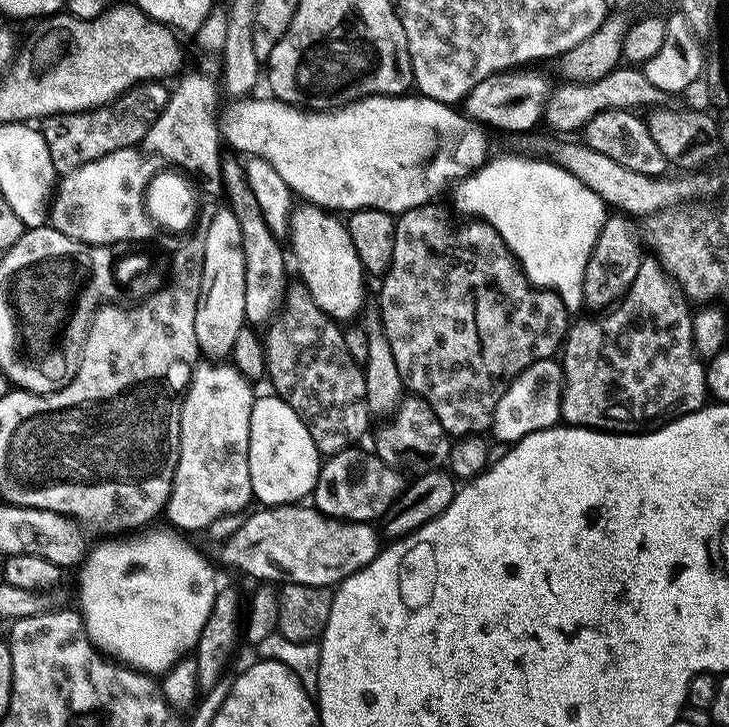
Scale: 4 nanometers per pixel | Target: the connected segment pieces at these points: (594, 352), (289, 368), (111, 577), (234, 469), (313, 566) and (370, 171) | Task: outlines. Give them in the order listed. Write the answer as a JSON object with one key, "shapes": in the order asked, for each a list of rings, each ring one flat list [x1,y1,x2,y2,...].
{"shapes":[[[649,259,639,261,634,282,615,307,603,314,581,315,576,318,581,320,571,321,562,345,564,394,560,415,565,425,636,434,650,432,679,415,685,416,705,407,709,399,704,373,706,364,696,350,692,333,693,305,659,260]],[[314,303,312,320,284,320,278,316,267,332,263,341,268,380,274,386,273,391,287,399,288,404,302,419,321,455,329,456,359,443,372,417,367,408,363,369,348,354,343,342,343,329]],[[167,531,154,532,146,537,140,536,144,534,138,534,135,535,138,537,130,542,116,540,102,544,98,548,93,547,78,568,78,573,80,572,80,605,78,605,78,608,83,615,84,628,88,631,88,637,92,639,92,643,106,656,115,658,119,663,135,668,138,672,147,672,149,674,163,674,167,672,181,656,185,655,189,650,195,649,198,638,202,634,202,626,206,626,206,618,210,618,210,610,214,606,218,591,216,572,208,565,207,558,198,552,194,545,187,544,183,540,185,537,179,531]],[[200,362,193,367,192,378,180,402,180,449,166,507,166,517,172,523,169,525,185,533,196,532,199,528,208,530,216,519,241,513,241,509,254,500,248,461,253,385,231,362,204,363,208,364]],[[303,503,277,504,264,506,253,516,244,516,241,519,238,530,223,537,219,541,220,549,216,556,228,568,237,568,248,576,260,580,256,582,268,582,272,576,272,564,280,572,288,575,287,579,293,584,305,584,306,586,318,586,319,588,331,589,338,585,350,574,362,570,374,558,382,547,380,536,372,522,359,520,342,520,335,516,324,516,315,506,303,508]],[[368,96,347,104,345,108,333,108,331,112,293,108,275,98,252,99,237,99,222,114,223,143,244,152,245,157,257,156,270,162,270,166,278,170,282,182,286,182,286,186,301,201,340,214,351,214,359,208,393,214,423,208,431,205,432,199,447,184,452,186,465,176,471,176,486,160,484,154,488,150,488,142,484,138,485,129,453,105,443,104,429,96]]]}

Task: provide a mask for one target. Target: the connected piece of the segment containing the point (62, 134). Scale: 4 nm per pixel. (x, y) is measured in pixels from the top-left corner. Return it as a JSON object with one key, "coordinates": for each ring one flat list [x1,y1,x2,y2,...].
{"coordinates":[[160,82,135,84,128,92,101,108,47,117,43,121,42,131,57,173,73,172,78,166,102,158,114,150,135,148,141,143,139,140,147,141,155,120,167,104,169,89,164,86]]}

